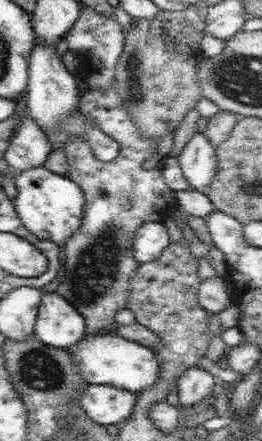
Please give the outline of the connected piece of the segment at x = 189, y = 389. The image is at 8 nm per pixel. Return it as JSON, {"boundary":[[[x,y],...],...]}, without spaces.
{"boundary":[[[196,365],[190,367],[176,382],[180,405],[192,408],[201,403],[206,397],[212,395],[213,386],[217,381],[211,372]]]}

